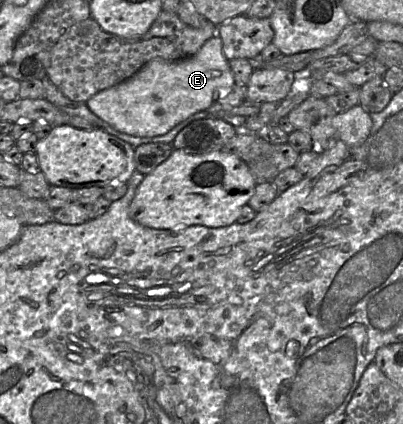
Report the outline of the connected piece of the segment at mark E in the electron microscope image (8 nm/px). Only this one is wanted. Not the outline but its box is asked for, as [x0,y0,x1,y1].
[86,35,234,137]

